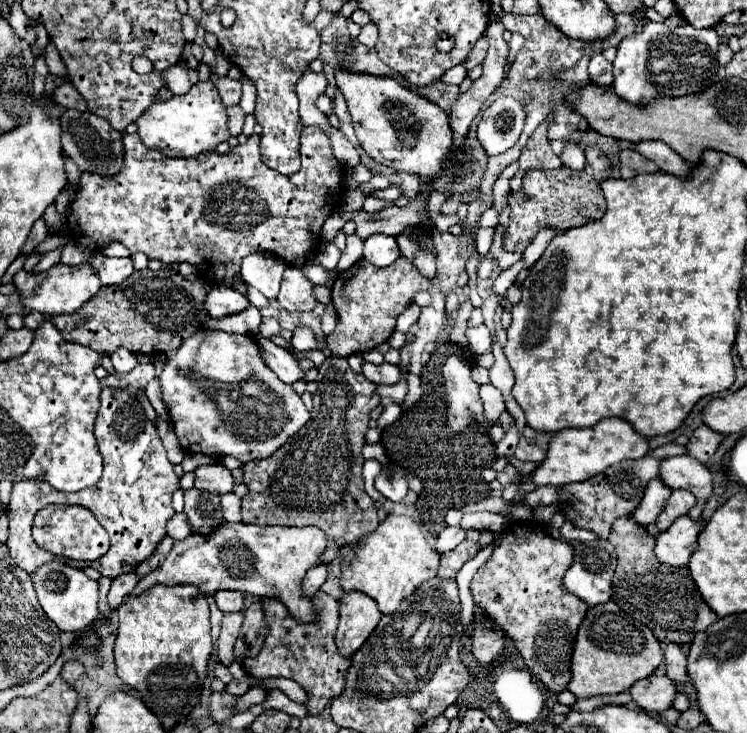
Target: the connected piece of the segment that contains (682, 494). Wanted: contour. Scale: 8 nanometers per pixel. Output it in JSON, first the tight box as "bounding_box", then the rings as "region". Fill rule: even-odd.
{"bounding_box":[656,490,696,532],"region":[[[674,490],[672,496],[670,496],[670,500],[668,500],[668,504],[666,504],[666,508],[664,508],[664,510],[660,512],[660,516],[656,518],[658,530],[660,530],[660,532],[668,530],[670,524],[672,524],[676,518],[684,516],[694,504],[696,504],[696,496],[694,496],[692,492],[688,492],[688,490]]]}

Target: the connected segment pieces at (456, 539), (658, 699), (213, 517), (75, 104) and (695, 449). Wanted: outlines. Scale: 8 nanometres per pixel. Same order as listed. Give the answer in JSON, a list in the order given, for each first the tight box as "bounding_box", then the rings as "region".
[{"bounding_box":[436,526,466,552],"region":[[[446,526],[440,534],[438,534],[438,540],[436,540],[436,552],[448,552],[452,548],[456,548],[462,540],[466,538],[466,532],[464,528],[460,526]]]},{"bounding_box":[628,674,678,714],"region":[[[650,674],[648,678],[634,682],[628,692],[632,694],[634,702],[644,712],[660,714],[672,706],[672,700],[674,700],[674,694],[678,692],[678,688],[668,676]]]},{"bounding_box":[184,488,224,534],"region":[[[198,488],[184,490],[184,512],[192,524],[192,532],[198,534],[210,534],[224,522],[220,496],[212,496]]]},{"bounding_box":[52,82,86,110],"region":[[[70,82],[58,86],[58,88],[52,92],[52,100],[54,100],[60,108],[78,108],[78,110],[86,110],[80,92],[78,92]]]},{"bounding_box":[686,426,722,462],"region":[[[700,426],[694,430],[692,438],[686,444],[686,450],[692,458],[696,458],[698,462],[706,462],[718,448],[722,436],[716,434],[714,430],[710,430],[708,426]]]}]

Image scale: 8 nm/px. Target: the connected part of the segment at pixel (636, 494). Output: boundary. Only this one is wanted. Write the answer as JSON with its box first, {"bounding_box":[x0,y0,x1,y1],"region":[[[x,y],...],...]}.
{"bounding_box":[558,456,660,538],"region":[[[652,456],[618,462],[616,466],[610,466],[604,474],[592,476],[590,480],[558,486],[558,506],[562,506],[562,514],[574,526],[592,530],[600,538],[608,538],[610,526],[614,524],[614,520],[622,516],[630,516],[636,510],[648,482],[658,476],[658,466],[660,466],[660,460]]]}

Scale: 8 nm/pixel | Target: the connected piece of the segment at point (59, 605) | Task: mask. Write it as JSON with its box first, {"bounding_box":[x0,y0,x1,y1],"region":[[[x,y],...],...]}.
{"bounding_box":[32,562,98,632],"region":[[[52,562],[36,570],[32,578],[42,610],[62,632],[80,632],[98,618],[98,582],[90,580],[82,570]]]}

